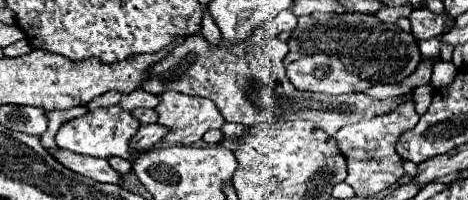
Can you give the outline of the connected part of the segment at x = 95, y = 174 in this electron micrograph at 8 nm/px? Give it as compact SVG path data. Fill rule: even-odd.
M56 148L56 152L50 152L50 154L56 156L56 160L60 160L60 164L64 164L68 170L82 174L86 178L92 178L96 182L118 184L118 180L120 180L120 174L116 174L116 170L112 170L104 158L82 156L82 154L62 150L62 148Z

